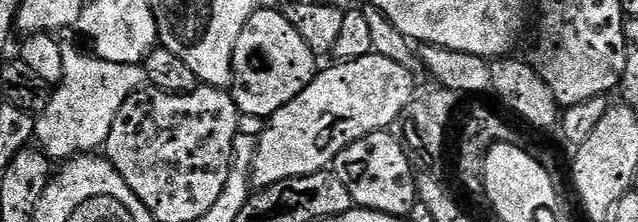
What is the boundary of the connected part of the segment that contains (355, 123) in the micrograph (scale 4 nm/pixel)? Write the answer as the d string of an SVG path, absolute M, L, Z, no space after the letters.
M376 52L353 61L340 61L329 69L321 68L312 82L302 90L286 107L282 107L273 117L267 118L264 134L259 134L256 154L252 164L252 183L257 190L270 187L282 179L298 179L302 175L323 173L331 166L341 151L350 147L358 139L371 133L391 130L399 122L406 103L410 103L414 88L414 75L396 63Z

